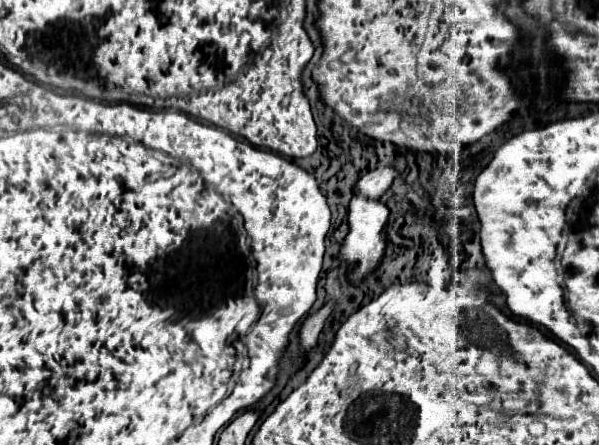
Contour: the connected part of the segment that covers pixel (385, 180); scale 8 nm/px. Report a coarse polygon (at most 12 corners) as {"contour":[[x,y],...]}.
{"contour":[[376,168],[356,182],[356,192],[378,200],[396,176],[394,168]]}

